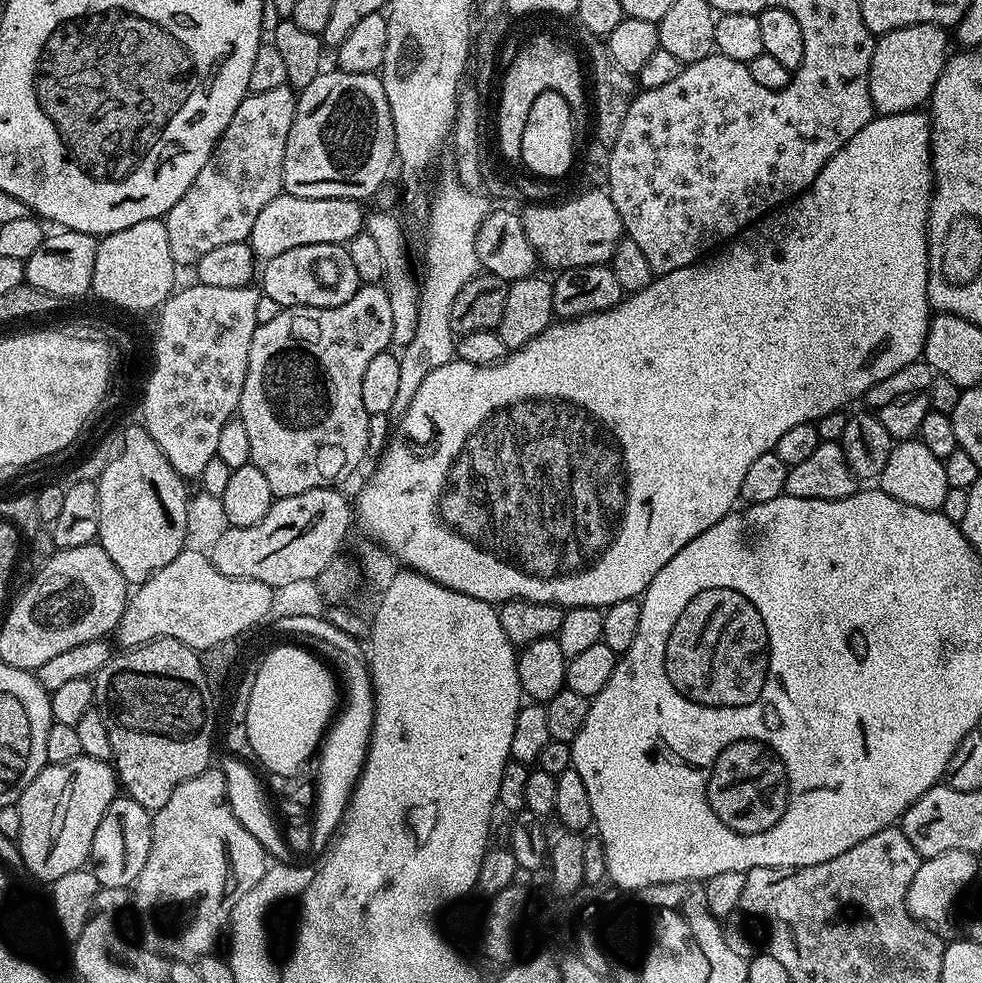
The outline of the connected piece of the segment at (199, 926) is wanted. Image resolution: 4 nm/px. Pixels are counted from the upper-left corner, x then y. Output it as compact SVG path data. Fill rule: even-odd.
M210 766L202 774L182 782L170 794L166 806L155 809L152 818L152 841L146 866L131 885L132 908L140 923L140 936L145 949L153 948L172 962L196 962L209 955L216 944L220 927L225 927L230 909L237 898L270 867L270 857L234 816L227 800L226 782L221 769Z

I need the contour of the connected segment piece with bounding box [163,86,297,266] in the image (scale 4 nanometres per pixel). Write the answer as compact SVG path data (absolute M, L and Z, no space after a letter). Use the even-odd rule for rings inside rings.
M285 86L278 90L262 90L245 96L244 101L234 110L230 126L218 138L206 166L198 170L198 178L190 182L190 190L174 202L174 206L163 217L166 235L170 237L170 254L179 265L196 265L210 250L218 246L230 246L230 242L245 242L254 230L258 214L284 192L284 155L286 138L290 138L290 126L294 126L297 93Z

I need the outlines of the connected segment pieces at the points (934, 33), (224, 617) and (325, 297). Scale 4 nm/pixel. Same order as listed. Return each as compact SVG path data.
M915 24L899 28L893 32L887 32L876 40L874 54L870 58L870 98L872 107L879 115L902 114L903 112L915 112L921 106L929 103L934 86L944 69L944 61L950 55L948 49L949 33L937 24Z
M185 550L174 558L174 562L162 566L146 581L131 593L127 606L120 619L120 624L114 633L114 639L121 645L121 649L136 648L139 644L149 644L160 636L169 636L182 642L187 648L203 650L212 648L227 640L236 640L239 632L248 632L259 620L269 619L272 611L273 591L270 586L253 580L230 578L222 574L212 565L211 559L200 552Z
M343 244L294 246L294 250L286 250L274 258L264 260L262 276L263 272L263 295L274 298L274 302L278 302L280 308L342 306L350 302L350 298L354 298L361 285L347 247Z

